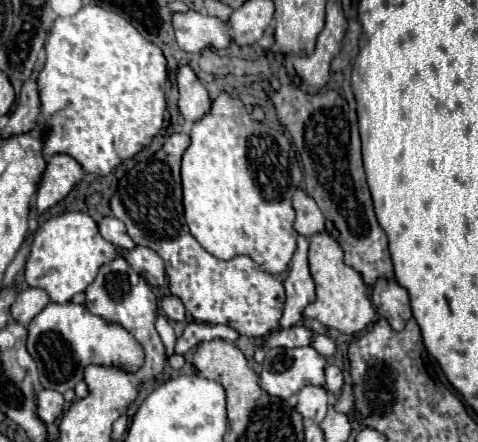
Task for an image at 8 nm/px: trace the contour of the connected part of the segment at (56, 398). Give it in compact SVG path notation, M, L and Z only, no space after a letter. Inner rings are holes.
M42 390L38 394L38 416L42 422L52 424L64 412L64 396L56 390Z

